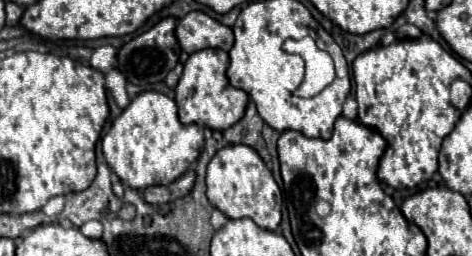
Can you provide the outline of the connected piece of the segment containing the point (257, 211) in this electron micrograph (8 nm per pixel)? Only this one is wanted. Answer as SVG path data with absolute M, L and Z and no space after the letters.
M229 145L215 153L207 167L207 197L229 219L249 217L267 231L275 231L281 223L281 189L259 153L249 145Z

